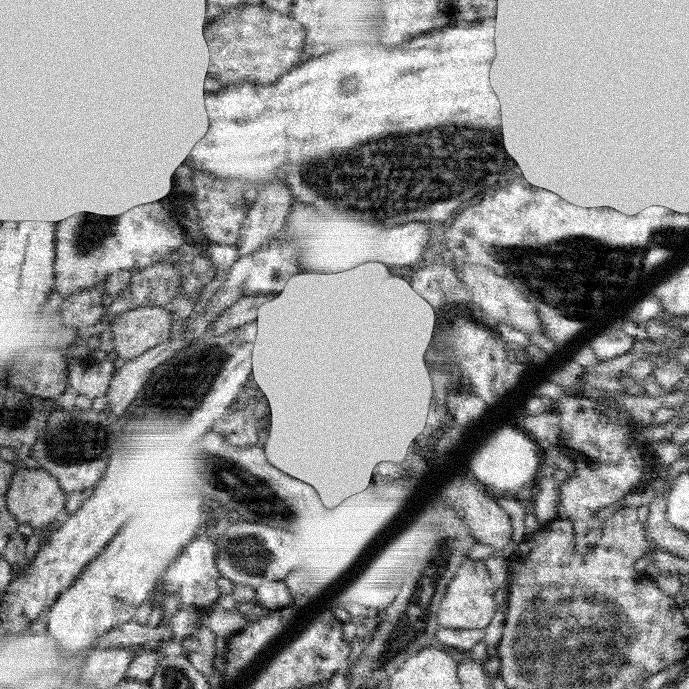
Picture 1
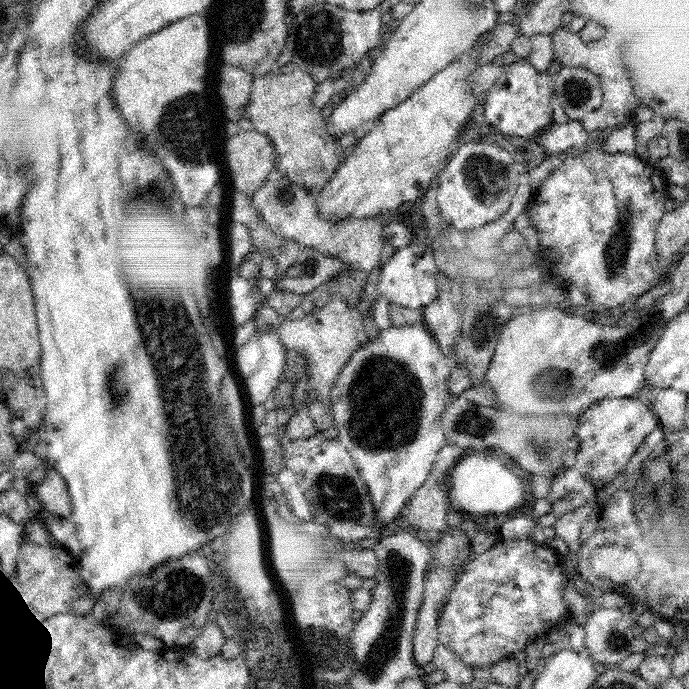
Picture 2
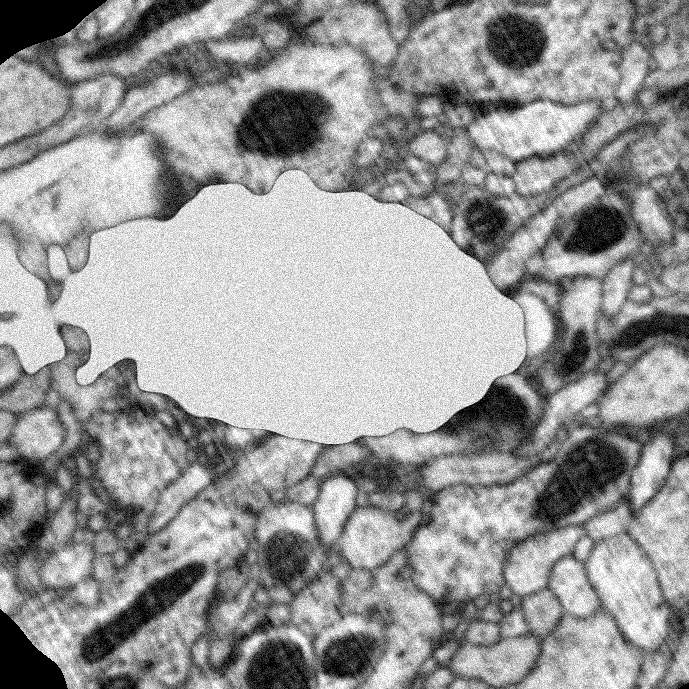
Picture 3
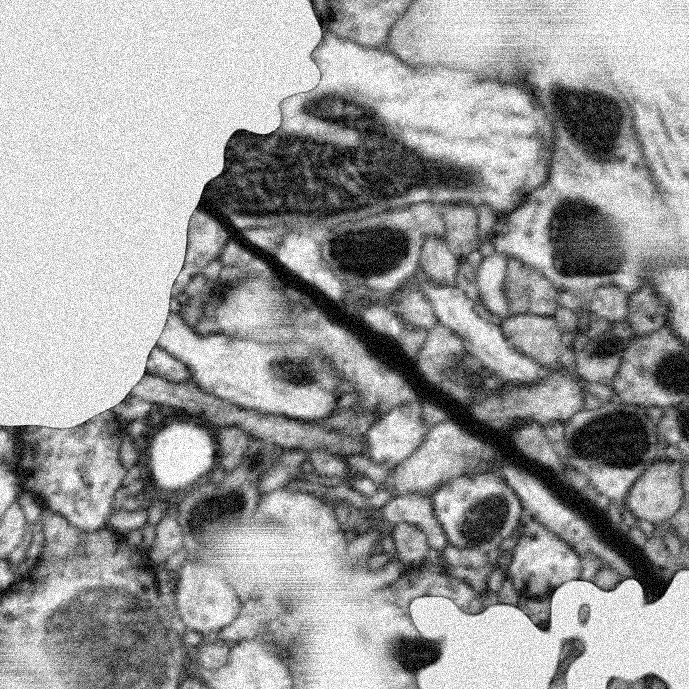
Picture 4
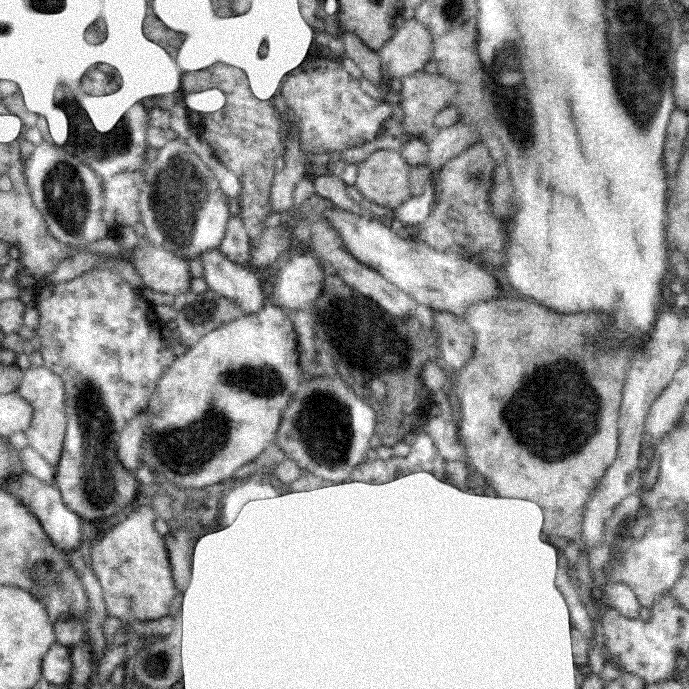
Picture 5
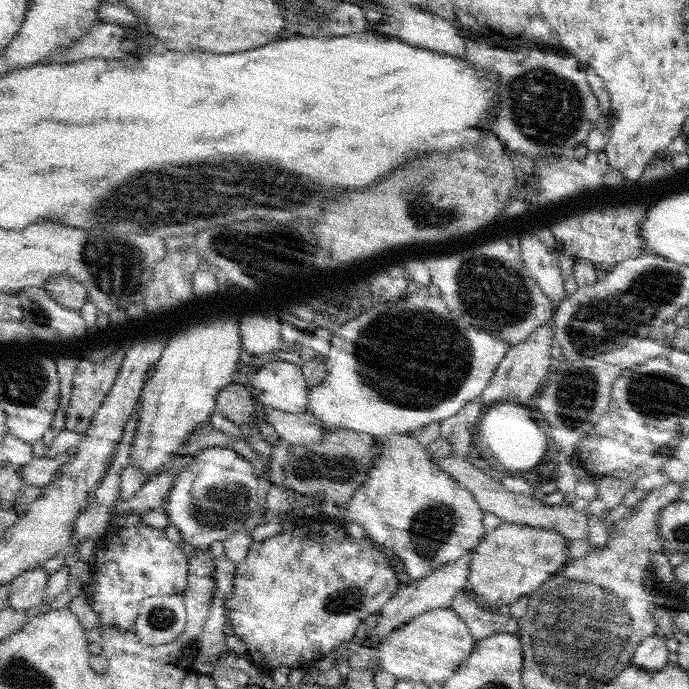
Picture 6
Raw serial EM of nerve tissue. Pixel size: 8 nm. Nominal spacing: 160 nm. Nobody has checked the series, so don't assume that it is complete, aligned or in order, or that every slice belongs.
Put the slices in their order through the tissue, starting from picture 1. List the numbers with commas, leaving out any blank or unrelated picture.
1, 4, 2, 6, 5, 3

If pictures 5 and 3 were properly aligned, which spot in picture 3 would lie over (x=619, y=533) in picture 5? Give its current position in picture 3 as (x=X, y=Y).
(x=365, y=11)

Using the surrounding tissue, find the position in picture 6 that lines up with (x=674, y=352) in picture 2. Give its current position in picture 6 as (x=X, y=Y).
(x=429, y=652)

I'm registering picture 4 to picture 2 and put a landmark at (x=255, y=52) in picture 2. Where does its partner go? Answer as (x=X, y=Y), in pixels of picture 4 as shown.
(x=632, y=371)

